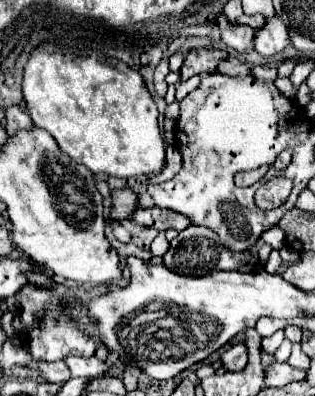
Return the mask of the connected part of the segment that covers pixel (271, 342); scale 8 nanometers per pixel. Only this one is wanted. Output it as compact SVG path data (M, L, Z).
M283 329L275 331L271 337L265 337L265 339L263 339L263 351L267 351L267 353L273 355L273 353L279 349L283 337L285 337L285 335L283 335Z

